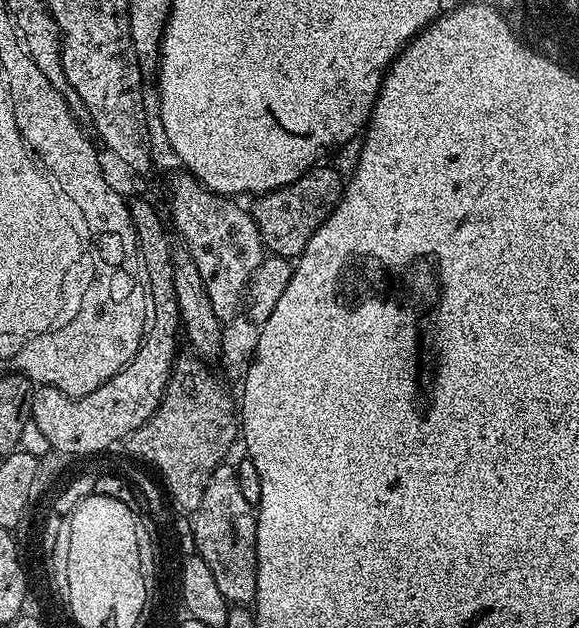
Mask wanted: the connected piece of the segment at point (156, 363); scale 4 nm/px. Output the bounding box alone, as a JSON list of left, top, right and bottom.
[31,198,180,451]

